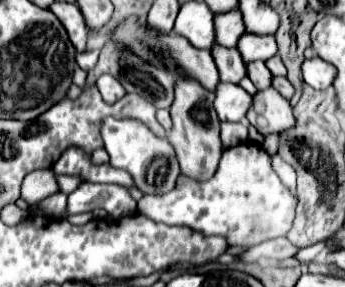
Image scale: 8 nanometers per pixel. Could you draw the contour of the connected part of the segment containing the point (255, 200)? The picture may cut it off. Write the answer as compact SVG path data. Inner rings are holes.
M243 142L223 152L211 180L197 182L179 176L173 192L167 192L165 196L143 196L137 210L169 226L187 226L207 236L225 236L231 246L255 246L289 232L295 204L297 200L281 184L265 148L261 144Z

